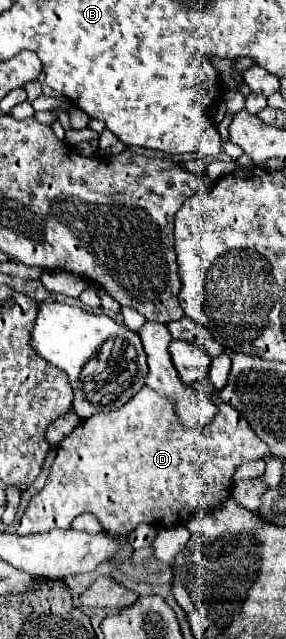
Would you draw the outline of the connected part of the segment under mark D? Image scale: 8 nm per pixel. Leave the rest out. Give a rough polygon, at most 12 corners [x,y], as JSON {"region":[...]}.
{"region":[[142,387],[78,423],[16,533],[186,525],[270,455],[220,399]]}

